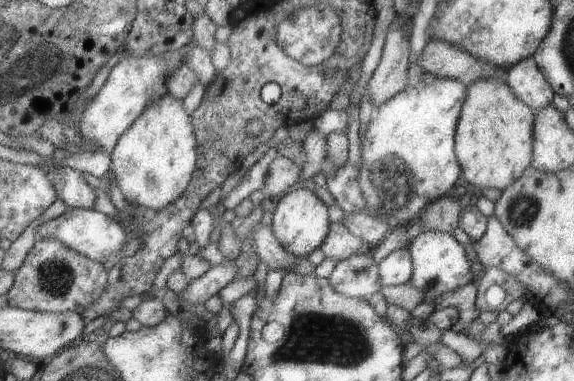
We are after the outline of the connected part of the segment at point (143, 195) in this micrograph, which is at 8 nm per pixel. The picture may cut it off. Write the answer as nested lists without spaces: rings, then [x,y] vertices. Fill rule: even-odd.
[[[165,93],[151,101],[117,139],[110,166],[124,200],[133,206],[160,209],[183,194],[196,165],[196,138],[181,99]]]

